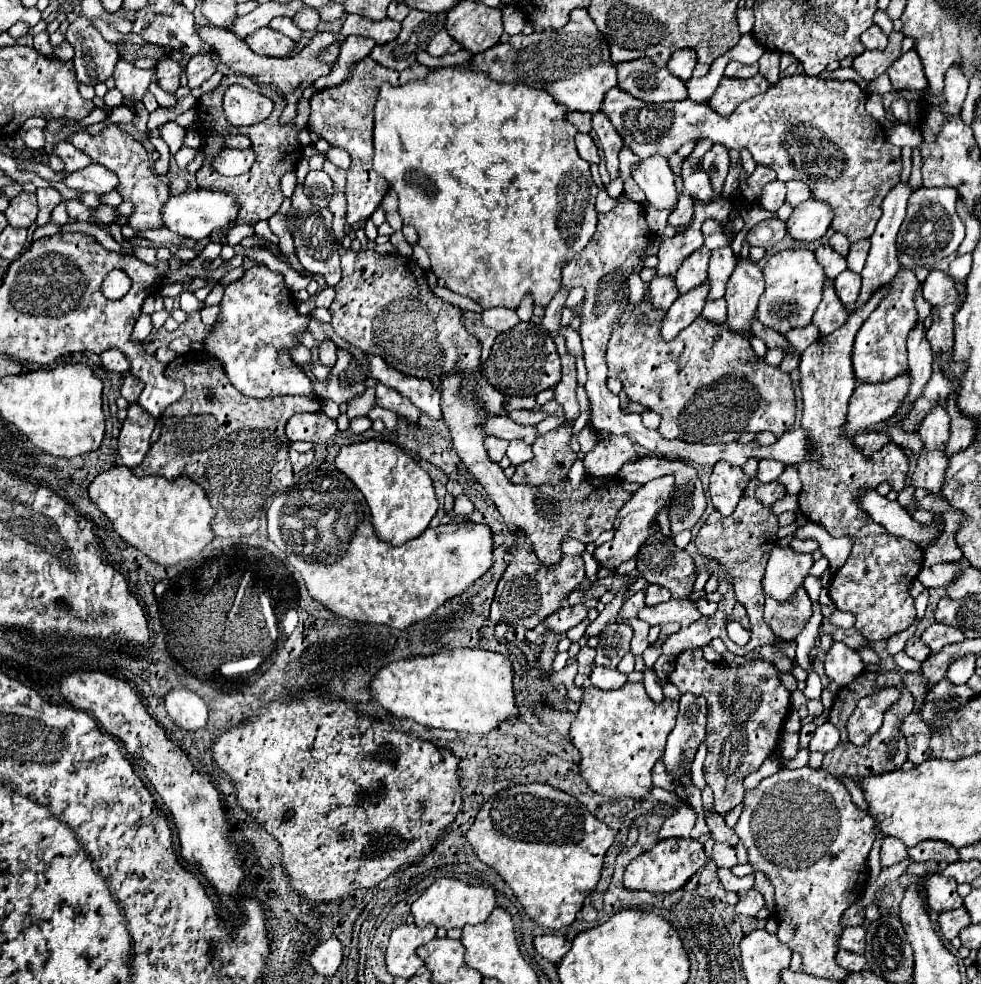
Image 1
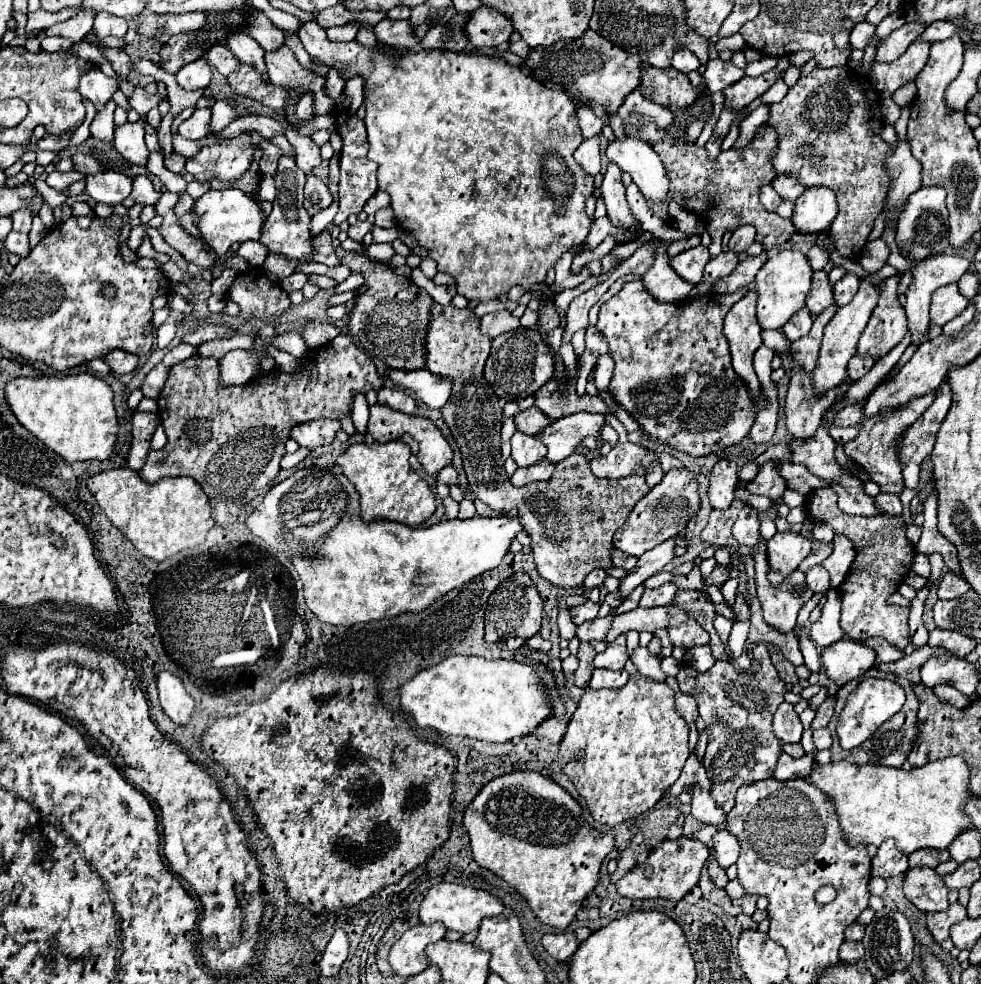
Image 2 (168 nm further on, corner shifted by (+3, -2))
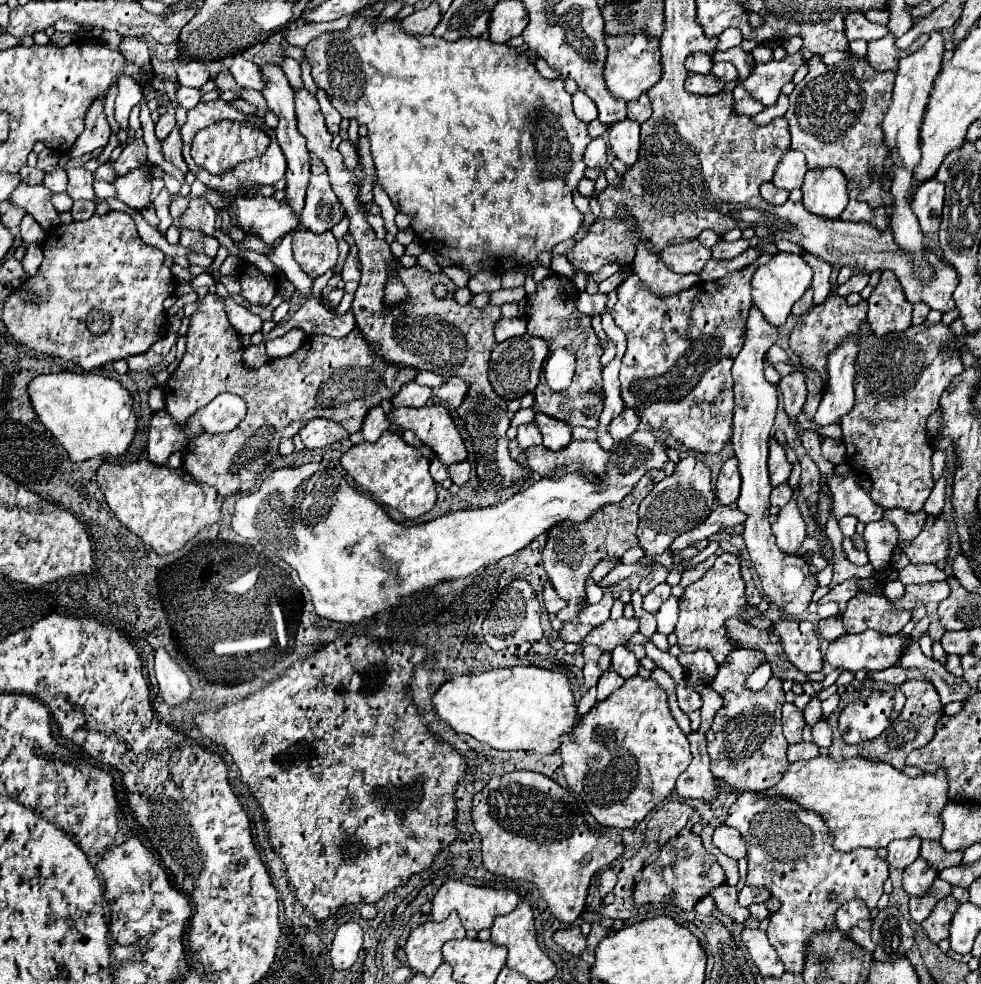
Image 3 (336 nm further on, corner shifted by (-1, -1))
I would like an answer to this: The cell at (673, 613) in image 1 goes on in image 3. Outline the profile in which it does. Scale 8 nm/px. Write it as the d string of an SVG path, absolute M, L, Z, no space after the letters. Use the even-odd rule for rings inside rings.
M619 618L619 620L607 620L591 630L587 634L587 640L581 644L595 644L601 650L613 650L619 644L625 644L633 634L639 632L639 620L637 618Z

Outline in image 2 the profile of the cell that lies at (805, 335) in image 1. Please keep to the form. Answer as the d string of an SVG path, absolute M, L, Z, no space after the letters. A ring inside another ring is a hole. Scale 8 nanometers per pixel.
M803 307L803 309L799 309L799 313L795 313L795 317L791 321L787 321L787 325L783 325L783 333L787 335L789 341L797 341L799 337L809 333L811 325L813 325L813 317L811 317L809 309Z

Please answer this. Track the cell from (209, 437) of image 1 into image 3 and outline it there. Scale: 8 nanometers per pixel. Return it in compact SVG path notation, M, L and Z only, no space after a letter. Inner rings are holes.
M207 294L191 316L185 356L163 386L165 410L179 426L185 426L199 408L221 392L237 394L247 402L247 416L235 430L227 434L201 432L183 450L181 470L203 484L215 486L219 506L227 496L257 486L265 468L279 454L281 438L295 436L317 416L341 424L349 434L359 432L369 408L381 400L391 400L405 382L415 378L415 370L399 370L377 358L357 328L343 338L307 336L297 352L275 358L257 370L243 368L241 354L243 344L227 320L223 300Z

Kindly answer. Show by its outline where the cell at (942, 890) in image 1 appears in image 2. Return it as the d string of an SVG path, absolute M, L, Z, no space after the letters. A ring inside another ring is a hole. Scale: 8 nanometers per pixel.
M913 867L905 873L903 892L920 911L945 911L949 905L947 891L947 885L931 867Z

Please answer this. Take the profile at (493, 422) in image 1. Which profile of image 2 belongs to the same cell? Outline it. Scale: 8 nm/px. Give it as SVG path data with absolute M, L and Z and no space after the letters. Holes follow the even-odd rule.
M573 413L569 417L553 421L541 435L537 435L537 439L547 445L547 459L551 463L559 463L573 455L585 437L599 441L603 425L603 413Z

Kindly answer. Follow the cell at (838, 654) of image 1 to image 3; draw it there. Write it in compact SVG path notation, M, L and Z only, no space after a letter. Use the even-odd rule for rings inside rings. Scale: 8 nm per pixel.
M875 630L845 634L827 648L827 662L837 670L875 672L895 666L907 644L905 634L887 636Z

